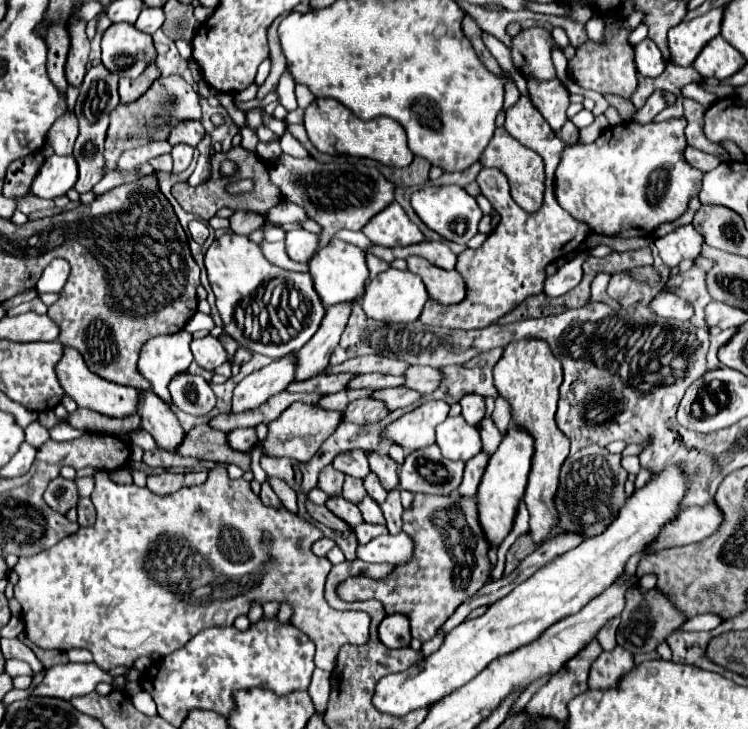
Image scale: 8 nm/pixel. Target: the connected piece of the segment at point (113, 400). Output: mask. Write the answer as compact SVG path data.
M66 348L62 360L56 366L56 374L58 380L64 388L64 392L76 400L76 404L80 408L88 408L94 410L102 416L108 418L126 418L138 412L138 402L140 402L140 390L138 388L130 388L130 386L120 386L120 384L110 384L106 380L102 380L100 376L96 376L94 372L88 370L88 366L84 364L82 356L78 350L74 348Z

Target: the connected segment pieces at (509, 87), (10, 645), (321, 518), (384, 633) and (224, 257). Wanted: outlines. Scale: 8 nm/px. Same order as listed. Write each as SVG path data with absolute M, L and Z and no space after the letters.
M508 80L504 88L506 88L506 92L504 92L504 110L508 110L508 108L514 106L516 100L520 98L520 90L516 88L516 84L514 84L512 80Z
M2 638L2 654L4 654L6 660L16 658L16 660L28 662L28 664L34 668L34 672L40 672L40 670L42 670L42 664L40 664L40 660L36 658L36 654L34 654L24 642L20 642L18 638L12 638L12 640Z
M306 498L306 512L310 514L310 518L314 518L316 522L336 530L336 532L352 532L348 524L342 524L342 520L338 520L338 516L334 516L332 512L328 512L326 506L316 506Z
M402 614L386 616L378 626L378 634L380 634L382 644L388 648L404 648L410 644L410 638L412 638L410 622Z
M226 232L216 238L204 254L204 266L208 272L208 282L216 296L216 308L224 320L224 330L244 348L256 354L264 354L270 358L282 358L290 352L302 348L318 330L326 310L314 292L312 276L300 272L282 270L266 260L262 248L254 244L248 236L240 236L234 232Z

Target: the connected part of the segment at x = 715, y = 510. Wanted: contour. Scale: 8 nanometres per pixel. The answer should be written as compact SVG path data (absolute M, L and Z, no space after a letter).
M710 502L706 506L682 508L678 518L660 532L662 536L650 546L650 550L660 552L664 548L686 546L692 542L700 542L706 536L714 534L722 524L722 510Z

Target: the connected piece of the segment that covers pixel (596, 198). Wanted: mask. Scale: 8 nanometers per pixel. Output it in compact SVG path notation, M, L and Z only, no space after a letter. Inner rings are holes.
M674 118L666 122L638 124L634 120L618 126L608 126L598 140L586 146L568 146L556 168L554 196L558 204L576 220L590 226L592 232L604 236L652 236L654 230L664 222L674 222L688 210L690 198L700 190L704 172L692 168L684 160L686 120Z

